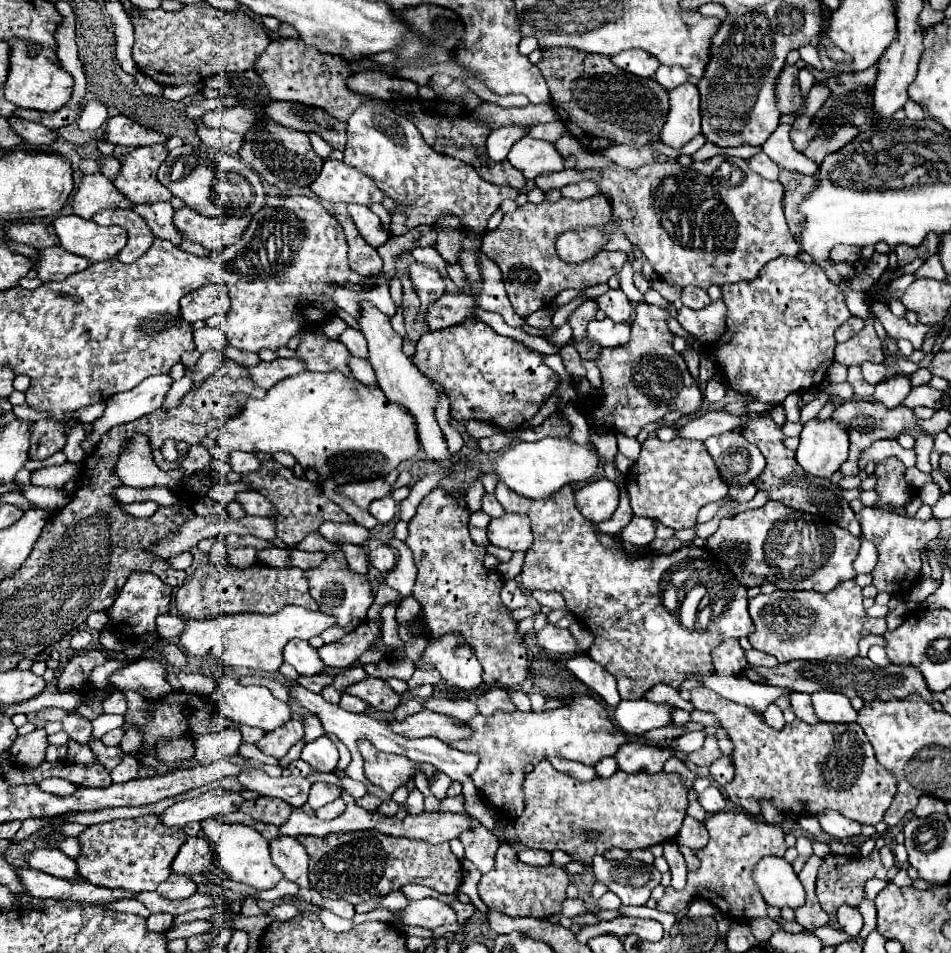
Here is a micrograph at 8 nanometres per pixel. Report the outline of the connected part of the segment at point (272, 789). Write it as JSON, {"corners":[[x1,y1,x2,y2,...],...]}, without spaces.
{"corners":[[255,768,243,771,237,779,244,787,247,787,247,790,255,791,259,795,271,795,271,797,283,799,285,803,291,803,293,807,305,805,309,797,309,789,311,789,305,777,283,775,279,779,271,779,263,770]]}

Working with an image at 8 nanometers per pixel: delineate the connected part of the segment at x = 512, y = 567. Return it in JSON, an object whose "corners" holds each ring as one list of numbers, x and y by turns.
{"corners":[[513,553,513,559,509,563,499,563,497,569,505,579,515,579,521,573,523,559,525,559,525,553]]}

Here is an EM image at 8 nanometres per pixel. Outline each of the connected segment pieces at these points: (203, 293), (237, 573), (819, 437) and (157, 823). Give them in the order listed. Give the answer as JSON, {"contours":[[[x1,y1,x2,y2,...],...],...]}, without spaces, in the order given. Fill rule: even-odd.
{"contours":[[[219,283,203,285,181,299,181,315,189,323,209,319,211,315,227,311,229,311,229,291,225,285]],[[255,563,247,569,237,569,233,565,203,565,195,569,191,581,179,587,175,595,177,609,189,619,207,619,221,613,277,613,285,605,299,605,309,611,317,611,317,603,309,595,307,579,299,567,269,567]],[[811,419,801,431,797,463,817,477,831,477,849,457,849,435,843,423]],[[159,815,137,819,115,819,85,827,79,839,79,855,75,857,77,873,91,885,107,889,127,889,133,893,155,891,157,885,171,875,171,861,179,847,187,841,183,827,165,827]]]}

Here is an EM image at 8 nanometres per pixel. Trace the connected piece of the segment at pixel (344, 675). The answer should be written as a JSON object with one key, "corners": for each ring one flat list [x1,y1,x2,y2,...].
{"corners":[[353,665,353,667,343,669,339,675,335,675,335,683,333,683,333,687,335,687,339,693,343,693,349,685,363,681,365,677,367,677,367,673,363,671,363,667,361,667,361,665]]}

